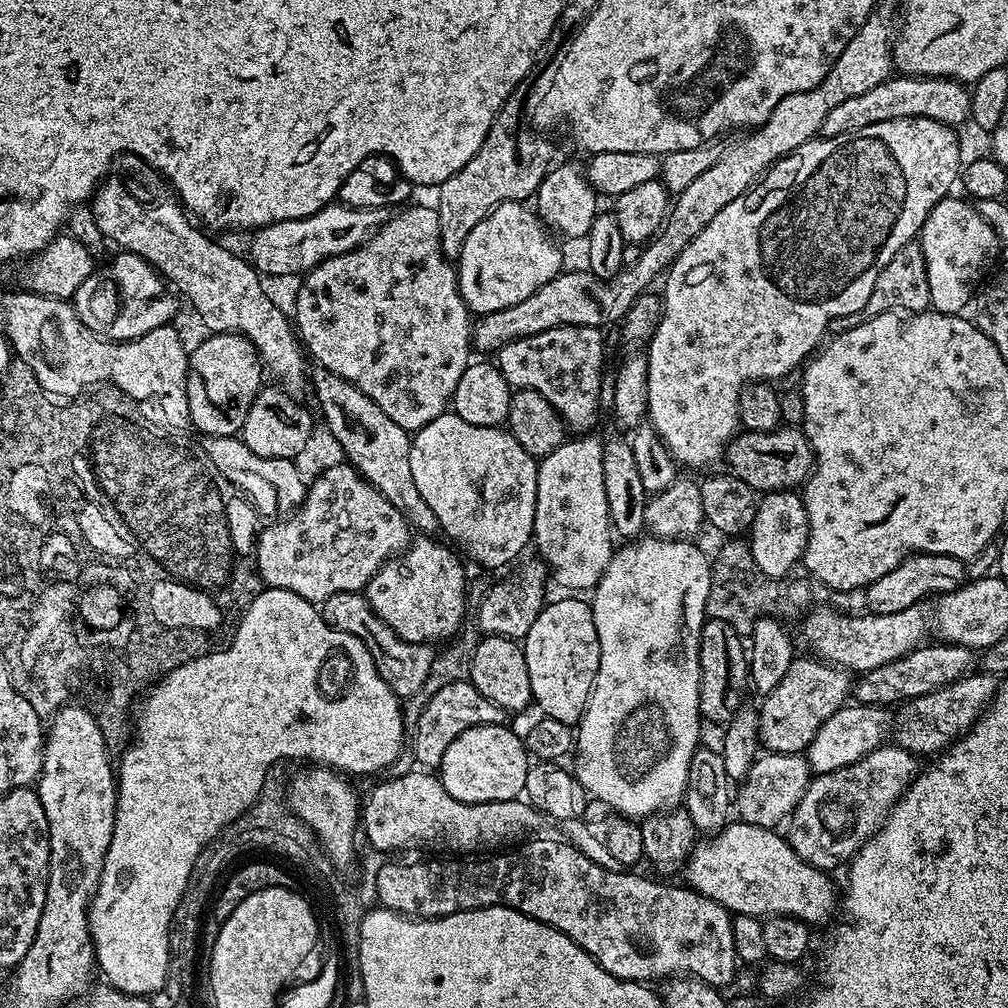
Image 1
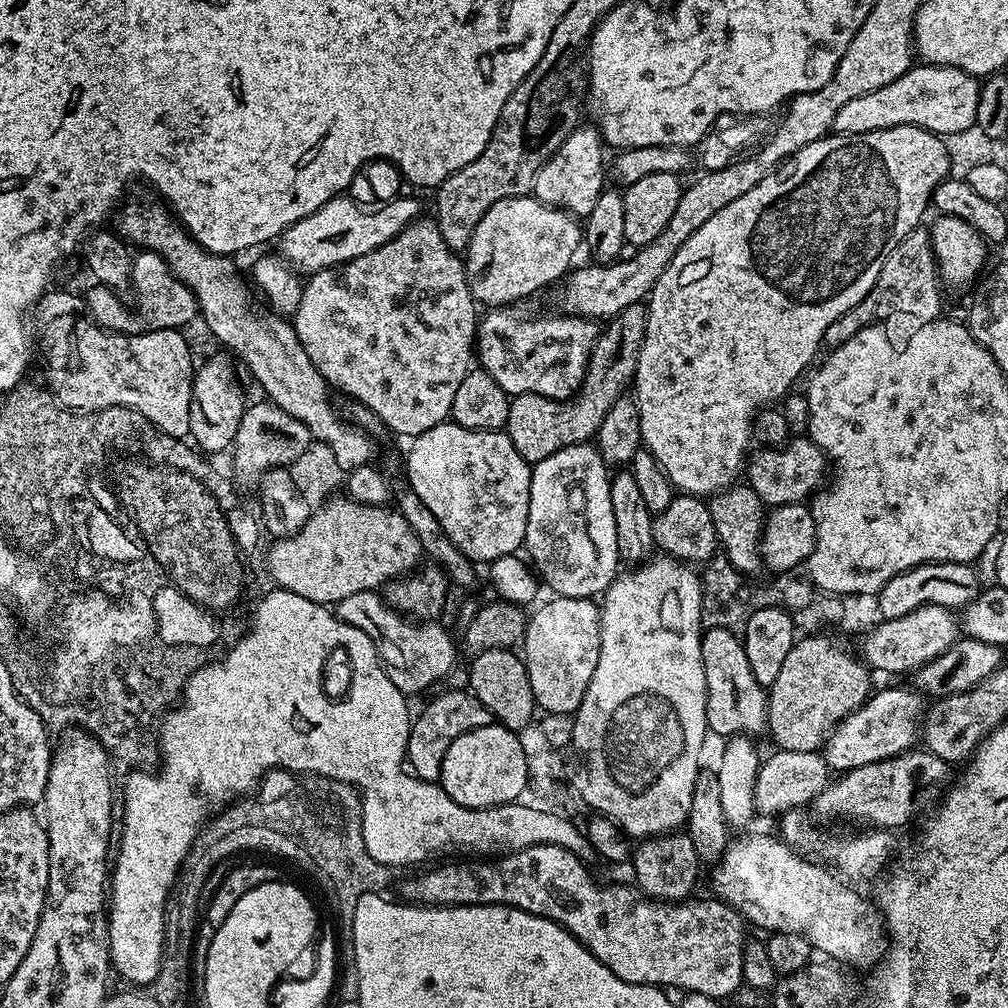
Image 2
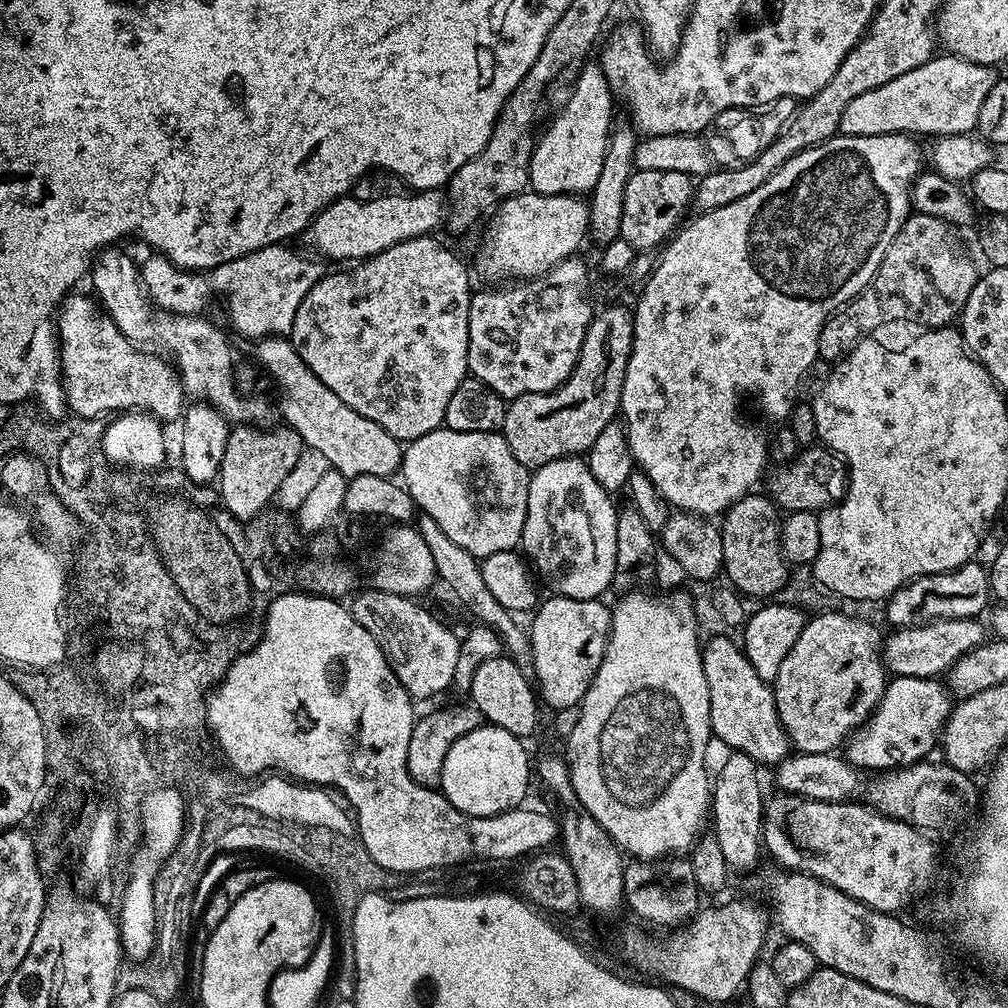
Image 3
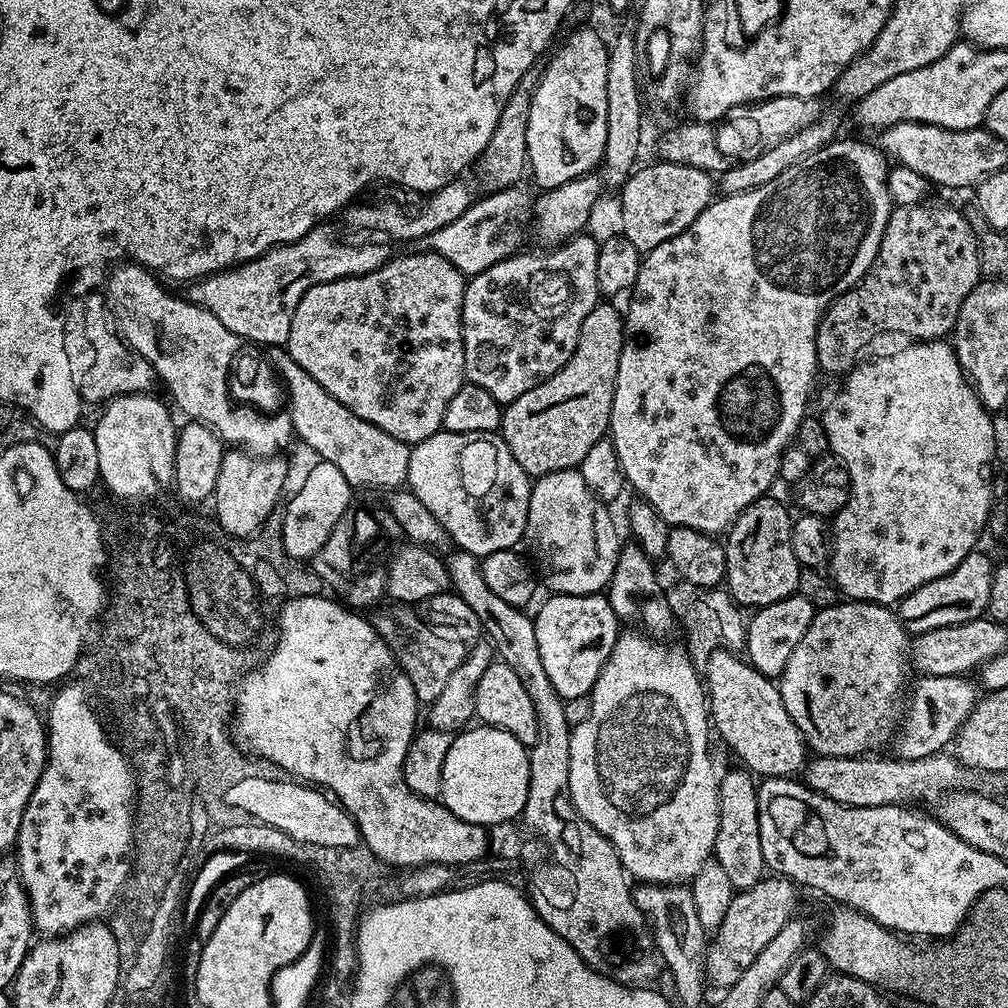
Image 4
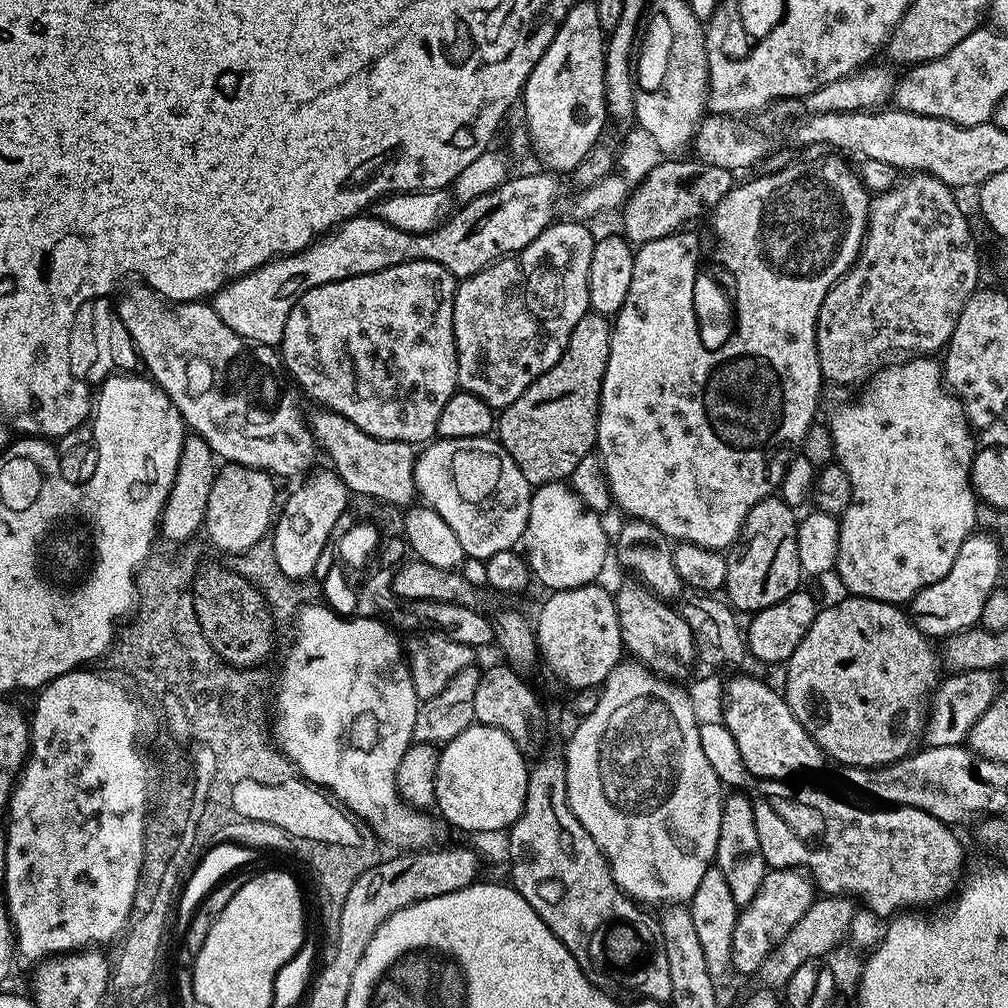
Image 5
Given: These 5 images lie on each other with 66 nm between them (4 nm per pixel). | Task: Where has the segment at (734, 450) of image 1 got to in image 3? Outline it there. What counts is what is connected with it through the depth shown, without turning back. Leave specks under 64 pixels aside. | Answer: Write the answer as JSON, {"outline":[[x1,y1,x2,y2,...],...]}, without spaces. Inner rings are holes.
{"outline":[[808,446,801,451,800,455,795,460,775,469,777,472,772,477,769,475,767,495,771,496,776,507,783,510,785,513,808,511,819,514,826,508,831,508,832,505,840,503,844,499,844,495,848,492,848,465,845,464,841,456,831,452,829,448,823,446]]}

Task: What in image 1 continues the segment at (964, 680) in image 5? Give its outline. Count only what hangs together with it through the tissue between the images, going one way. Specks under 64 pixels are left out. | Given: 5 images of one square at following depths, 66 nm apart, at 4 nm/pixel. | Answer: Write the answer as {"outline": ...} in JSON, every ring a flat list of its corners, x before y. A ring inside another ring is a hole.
{"outline":[[855,702,845,703,844,707,839,708,833,716,826,718,822,726,818,726,818,734,814,734,806,750,808,767,816,774,842,770,842,766,850,766,858,762,858,758,881,747,889,732,890,712,887,707]]}

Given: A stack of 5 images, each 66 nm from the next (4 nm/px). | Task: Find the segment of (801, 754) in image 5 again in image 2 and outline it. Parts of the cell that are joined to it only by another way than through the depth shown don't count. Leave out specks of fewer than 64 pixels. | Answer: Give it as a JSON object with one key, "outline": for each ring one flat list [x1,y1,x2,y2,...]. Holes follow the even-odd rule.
{"outline":[[704,628,700,638,700,645,702,646,702,670,706,670,706,722,708,723,708,730,725,737,759,737,759,732,763,733,768,727,768,694,766,689,758,682,758,678,754,678,754,670,750,670,750,662,746,658,743,639,737,633,726,630,725,628]]}

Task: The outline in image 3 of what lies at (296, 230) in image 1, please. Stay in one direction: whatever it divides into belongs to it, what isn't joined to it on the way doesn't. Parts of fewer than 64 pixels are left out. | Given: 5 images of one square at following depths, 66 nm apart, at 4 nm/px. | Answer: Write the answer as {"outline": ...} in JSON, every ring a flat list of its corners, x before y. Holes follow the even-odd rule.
{"outline":[[421,188,408,195,412,196,385,194,372,200,358,200,352,194,342,196,312,219,306,237,321,257,359,262,390,250,390,246,398,246,398,242,431,236,437,231,435,228,445,227,449,203,444,188]]}

